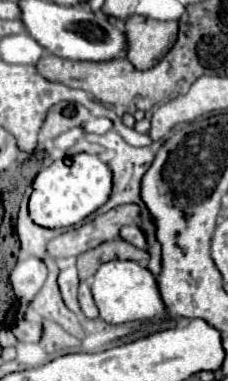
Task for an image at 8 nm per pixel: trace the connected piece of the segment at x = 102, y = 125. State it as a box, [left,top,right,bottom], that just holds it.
[82,117,114,135]

